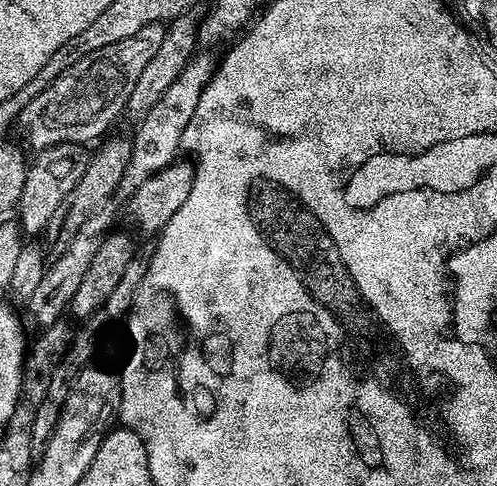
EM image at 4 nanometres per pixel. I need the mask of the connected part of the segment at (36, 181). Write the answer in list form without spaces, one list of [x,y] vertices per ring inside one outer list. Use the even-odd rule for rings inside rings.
[[[63,142],[39,151],[28,164],[26,184],[22,184],[22,196],[18,207],[18,225],[25,235],[43,235],[50,224],[50,216],[58,209],[58,204],[66,200],[66,195],[74,189],[74,184],[82,180],[82,172],[86,172],[90,150],[87,145],[78,142]]]

